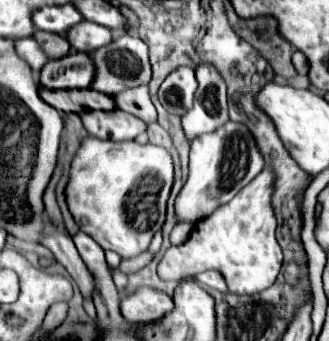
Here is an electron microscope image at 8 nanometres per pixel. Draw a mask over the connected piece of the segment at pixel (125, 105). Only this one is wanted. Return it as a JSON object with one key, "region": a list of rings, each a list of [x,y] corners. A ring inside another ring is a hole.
{"region":[[[141,84],[135,88],[125,88],[123,92],[113,94],[113,102],[115,102],[117,110],[129,112],[147,124],[157,120],[157,112],[155,112],[155,106],[149,98],[149,86],[147,84]]]}

